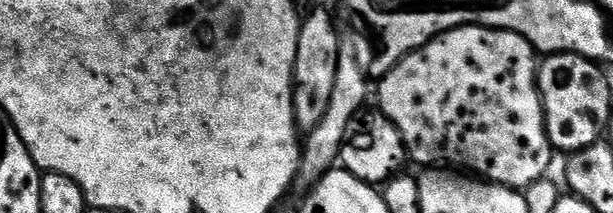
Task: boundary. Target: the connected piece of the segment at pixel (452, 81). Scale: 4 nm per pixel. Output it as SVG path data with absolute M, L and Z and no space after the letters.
M465 24L463 28L455 28L435 36L429 44L424 44L408 56L403 56L387 74L379 77L380 105L379 111L394 124L401 135L407 152L407 159L421 166L447 166L452 170L463 170L476 178L483 178L489 184L500 184L502 187L527 190L536 184L548 172L552 164L554 149L548 140L548 131L544 121L544 99L540 97L538 83L538 53L524 36L507 32L501 28L480 28L476 24Z

